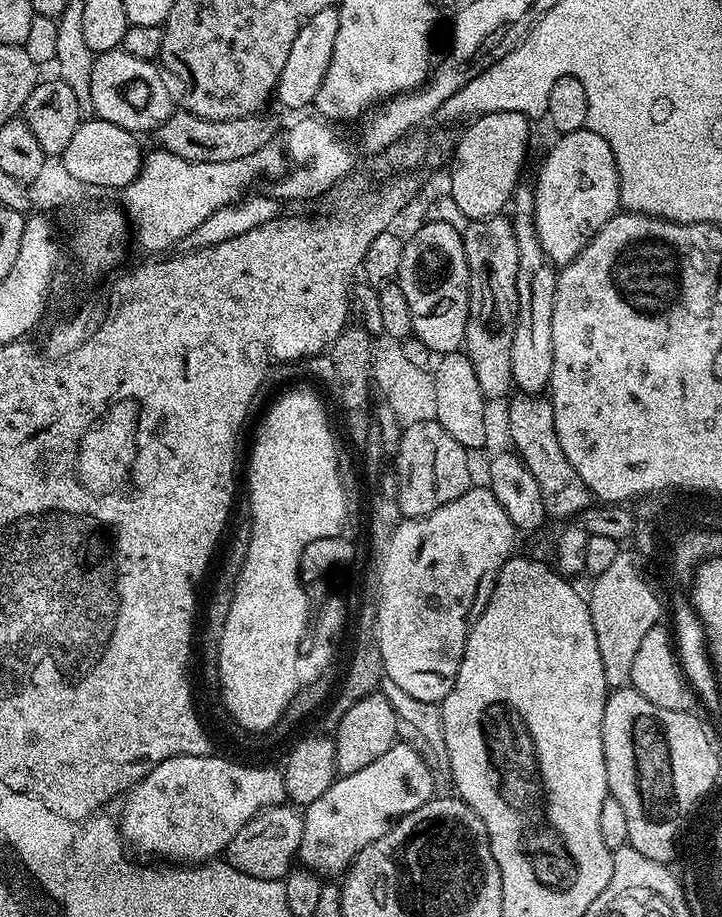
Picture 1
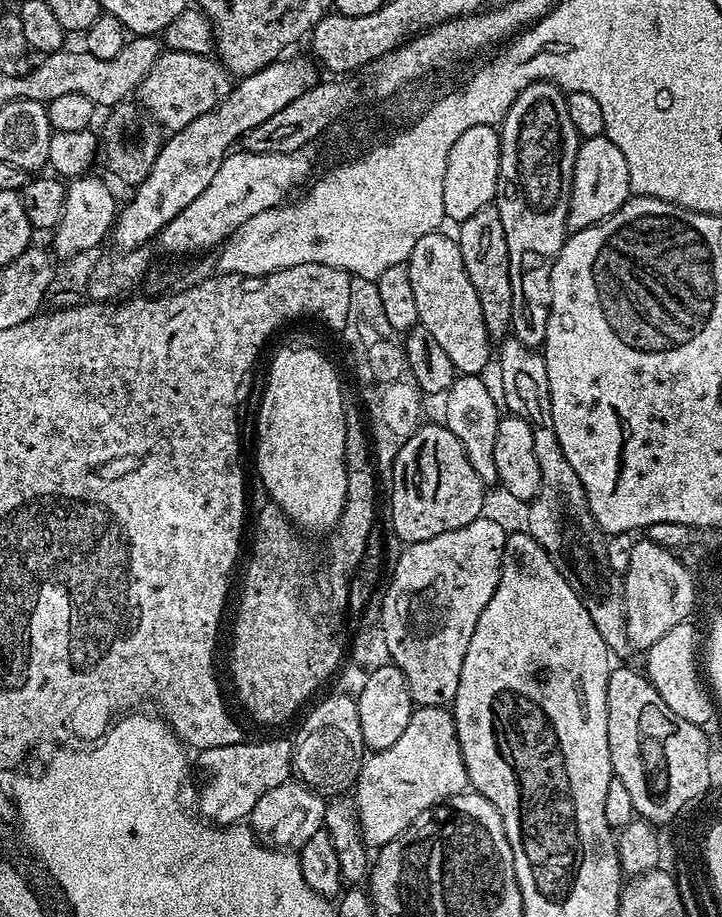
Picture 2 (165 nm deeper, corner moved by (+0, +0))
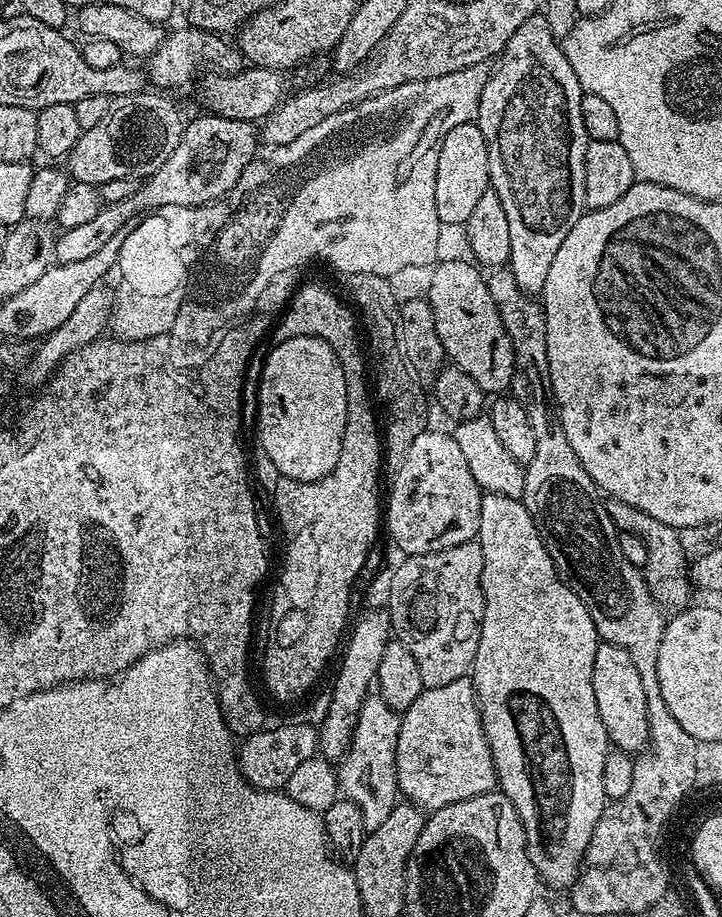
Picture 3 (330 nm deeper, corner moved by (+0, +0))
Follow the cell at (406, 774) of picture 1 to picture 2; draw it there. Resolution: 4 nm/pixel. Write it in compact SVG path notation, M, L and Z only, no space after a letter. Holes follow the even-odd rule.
M417 707L410 718L410 726L406 726L406 731L402 733L402 738L398 738L398 742L394 742L394 746L390 746L386 750L372 752L363 761L360 774L355 781L356 822L360 833L364 836L365 845L372 850L383 848L394 838L398 838L398 834L402 834L402 830L406 830L406 826L410 826L414 822L414 818L418 818L418 814L458 795L468 787L466 762L462 758L456 723L451 711L447 707Z

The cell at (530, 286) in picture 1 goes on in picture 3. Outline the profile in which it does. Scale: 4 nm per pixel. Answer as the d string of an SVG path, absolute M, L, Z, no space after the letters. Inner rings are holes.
M542 14L530 17L506 42L498 57L500 65L491 69L486 86L482 90L480 105L474 123L486 138L488 151L488 178L490 186L502 198L506 219L510 222L510 258L508 264L514 280L529 294L543 293L546 274L558 255L566 234L574 230L574 222L584 215L586 205L586 146L588 135L582 126L582 98L584 89L574 74L574 66L566 58L557 37L548 28L548 20Z

